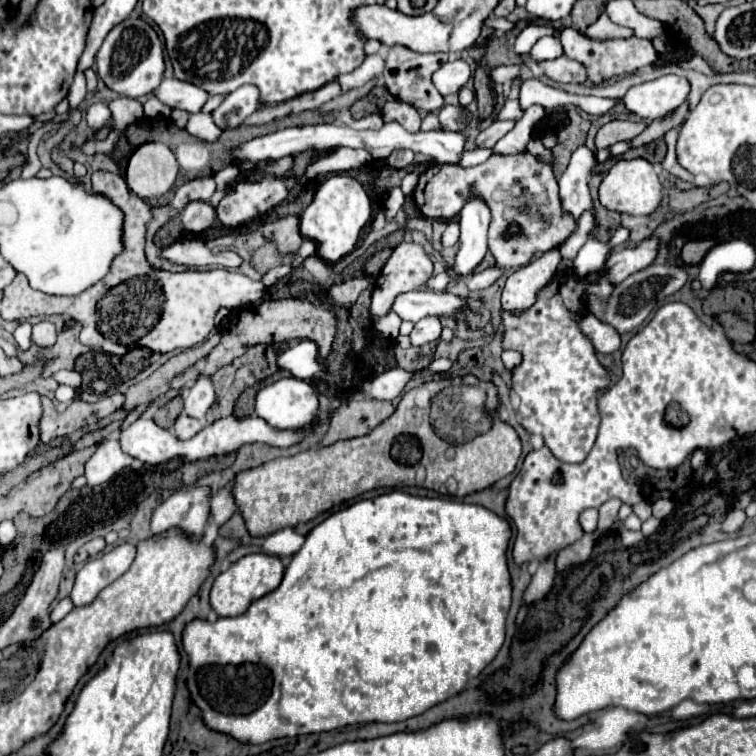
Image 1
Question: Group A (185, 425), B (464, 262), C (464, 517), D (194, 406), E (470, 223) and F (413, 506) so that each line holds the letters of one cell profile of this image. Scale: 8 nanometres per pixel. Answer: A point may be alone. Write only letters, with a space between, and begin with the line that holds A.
A
B E
C F
D

